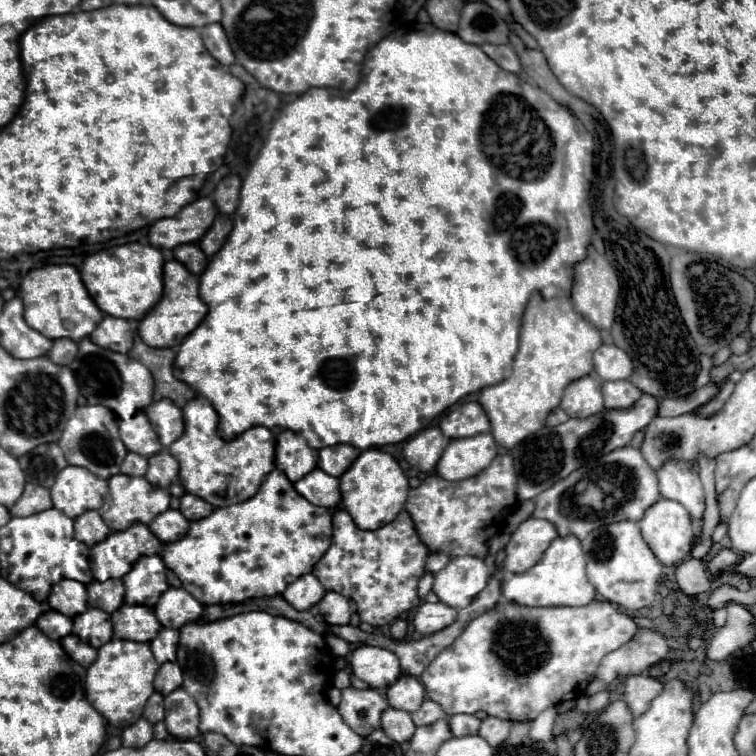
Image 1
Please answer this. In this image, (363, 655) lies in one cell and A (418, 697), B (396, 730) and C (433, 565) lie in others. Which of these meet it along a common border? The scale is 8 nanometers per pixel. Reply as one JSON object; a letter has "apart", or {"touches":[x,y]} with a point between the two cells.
{"A":{"touches":[393,682]},"B":"apart","C":"apart"}

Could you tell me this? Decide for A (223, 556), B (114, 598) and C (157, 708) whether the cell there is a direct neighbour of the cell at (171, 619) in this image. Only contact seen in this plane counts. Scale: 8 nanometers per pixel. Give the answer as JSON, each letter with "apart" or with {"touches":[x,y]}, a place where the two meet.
{"A":{"touches":[193,595]},"B":"apart","C":"apart"}

